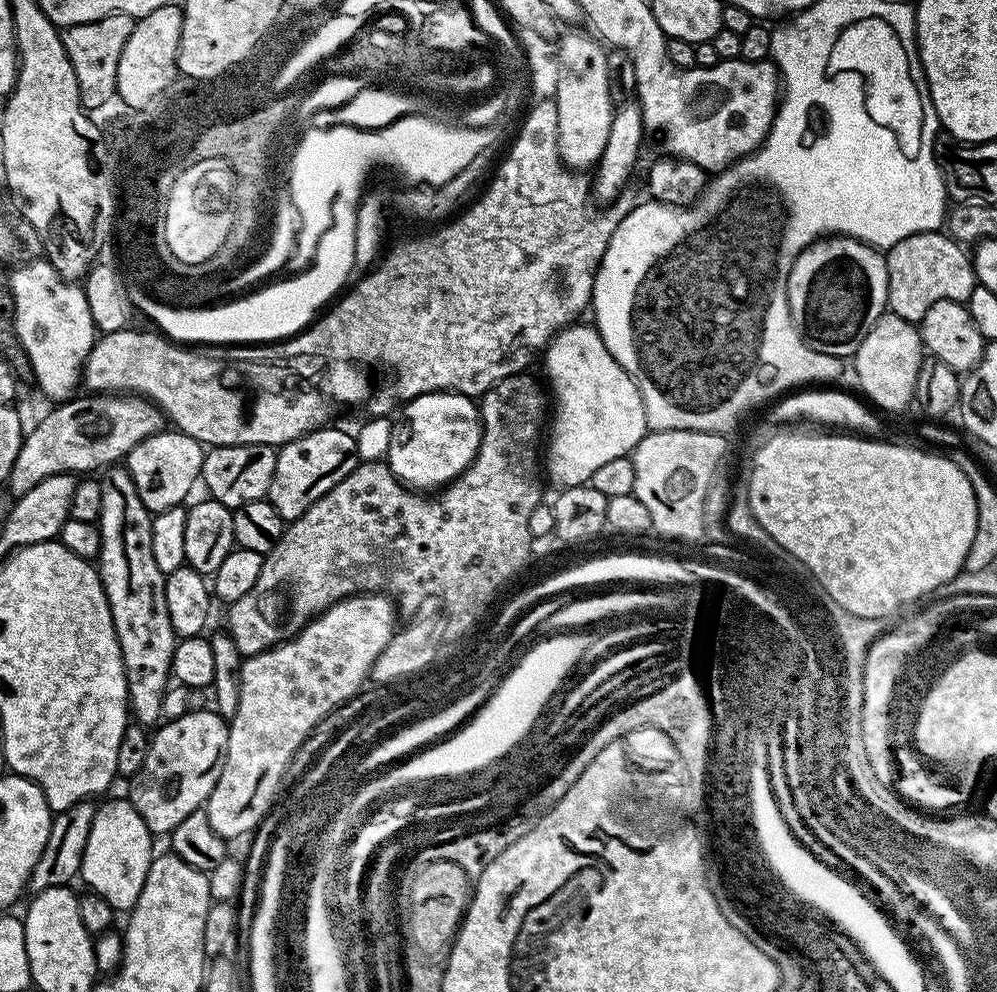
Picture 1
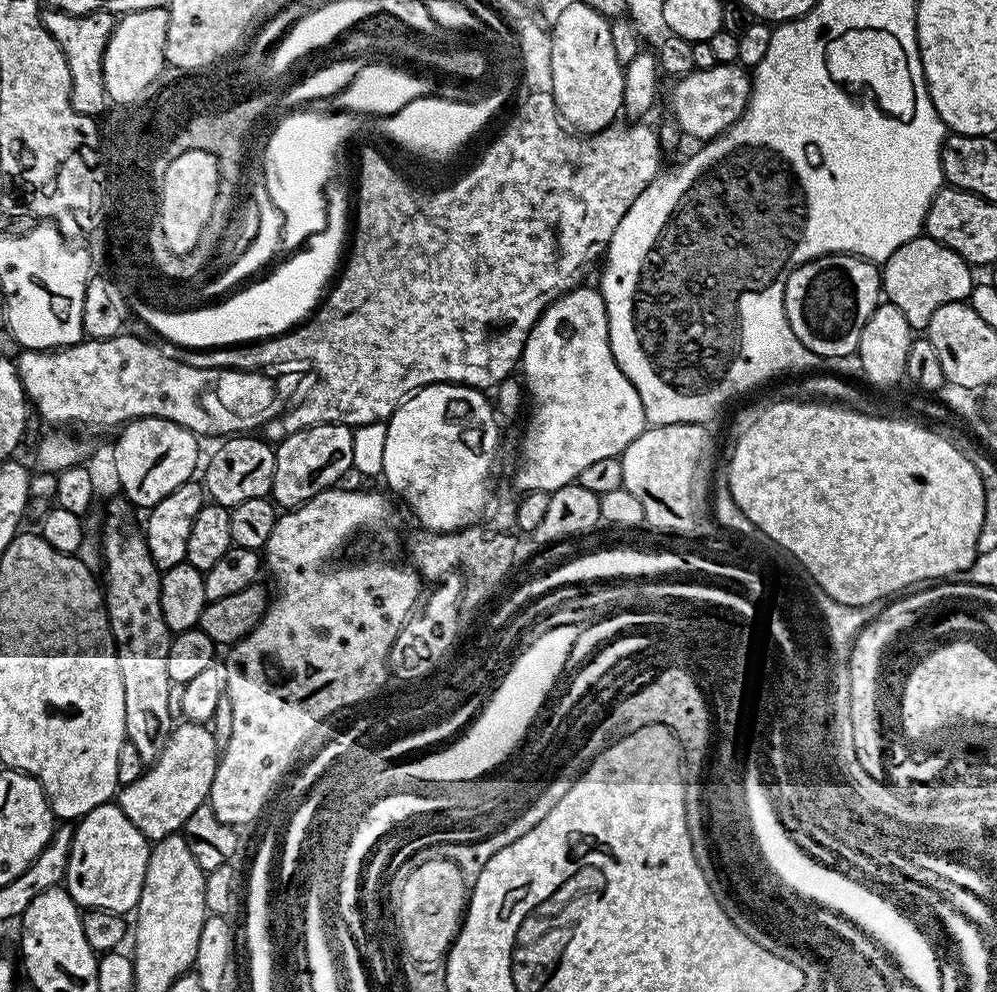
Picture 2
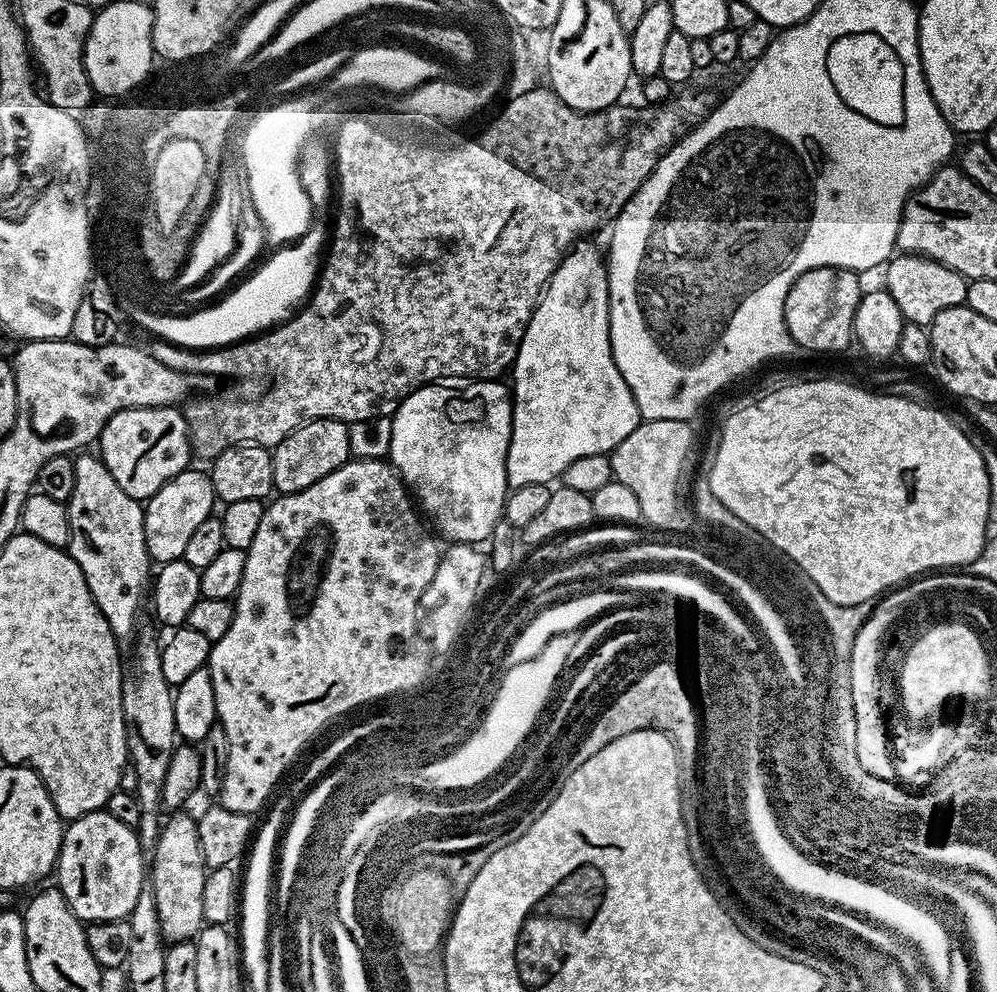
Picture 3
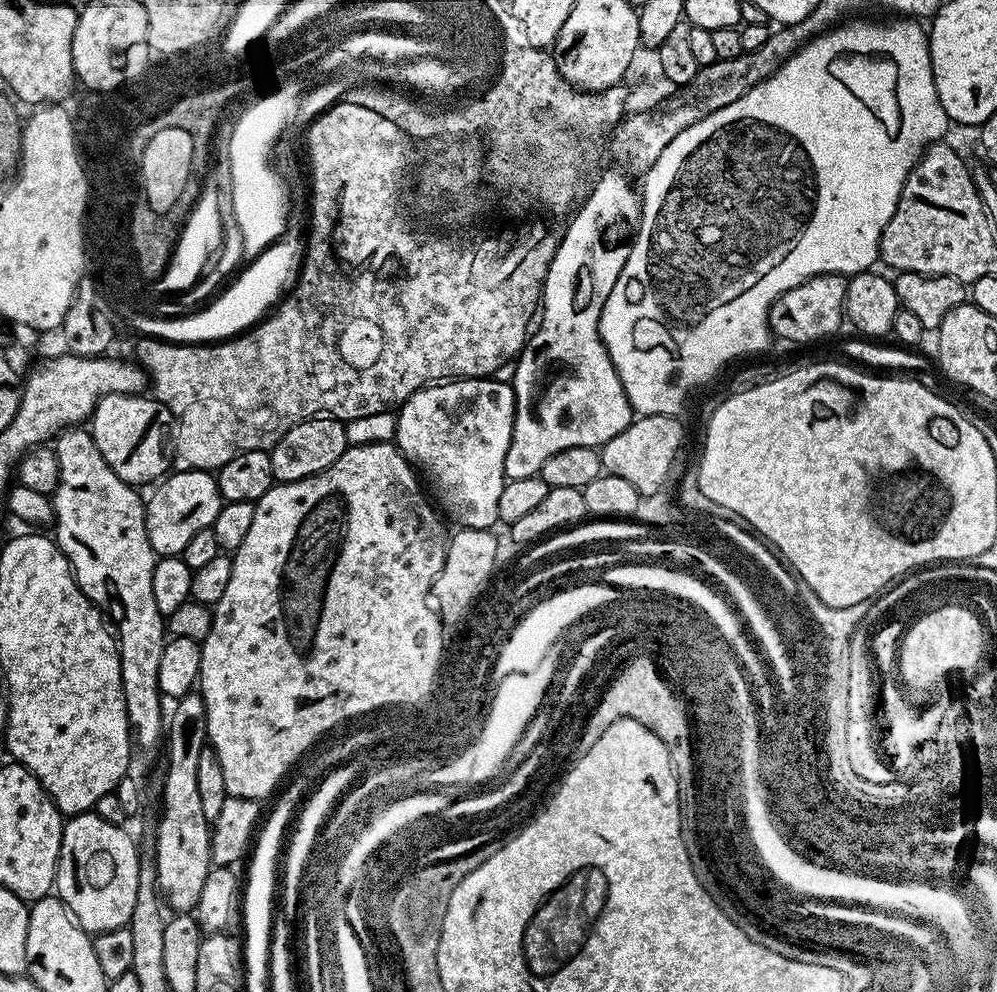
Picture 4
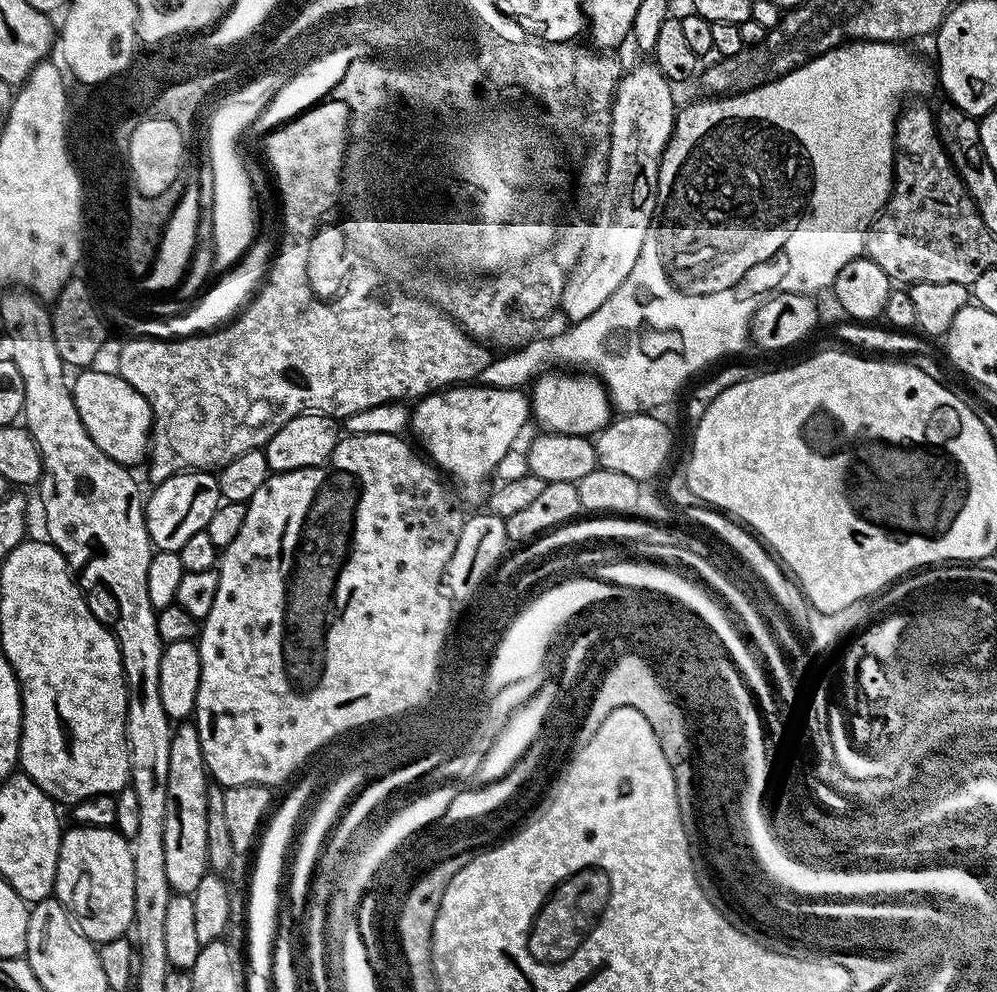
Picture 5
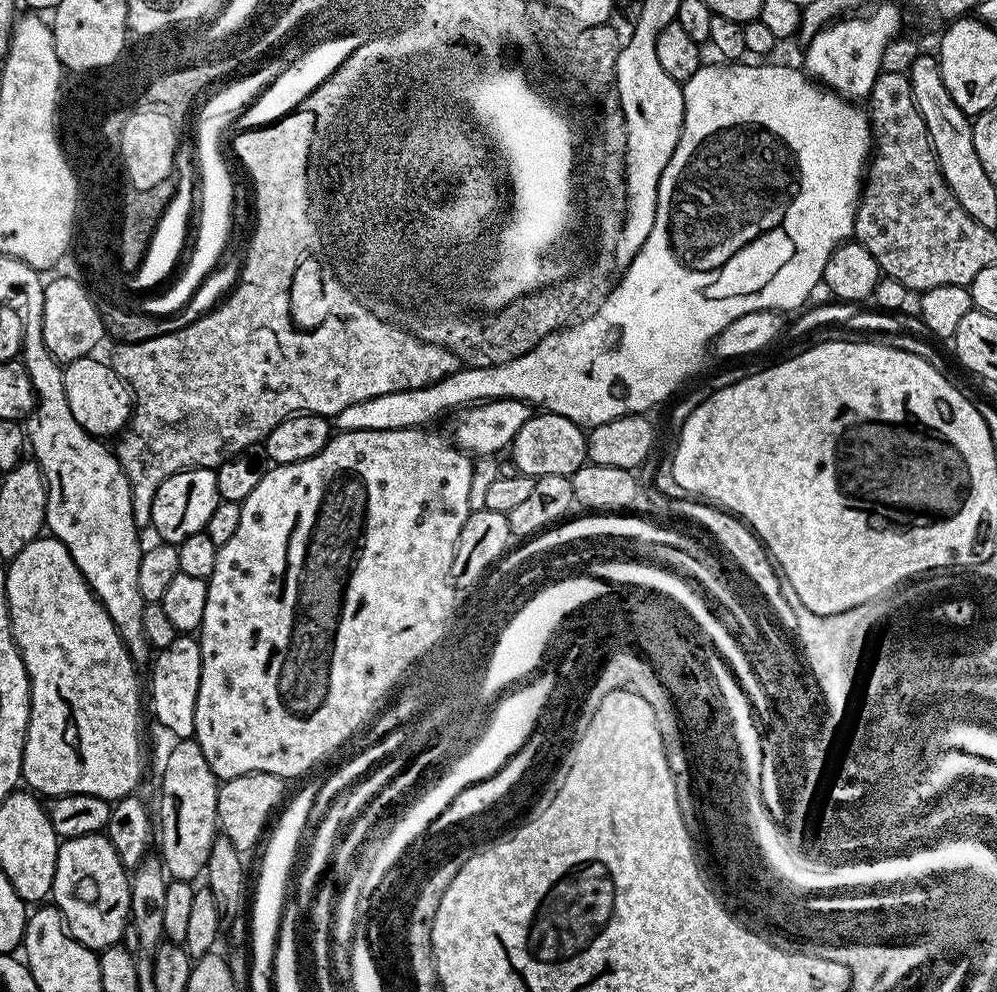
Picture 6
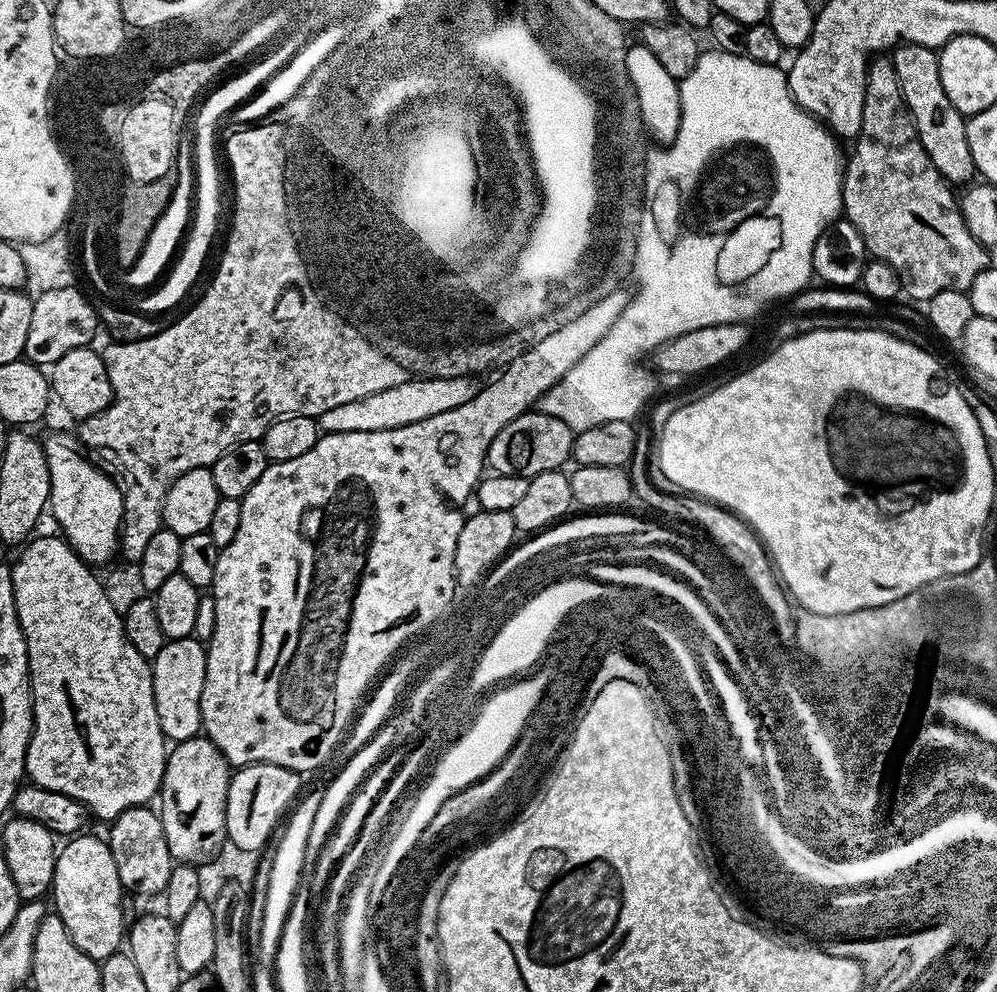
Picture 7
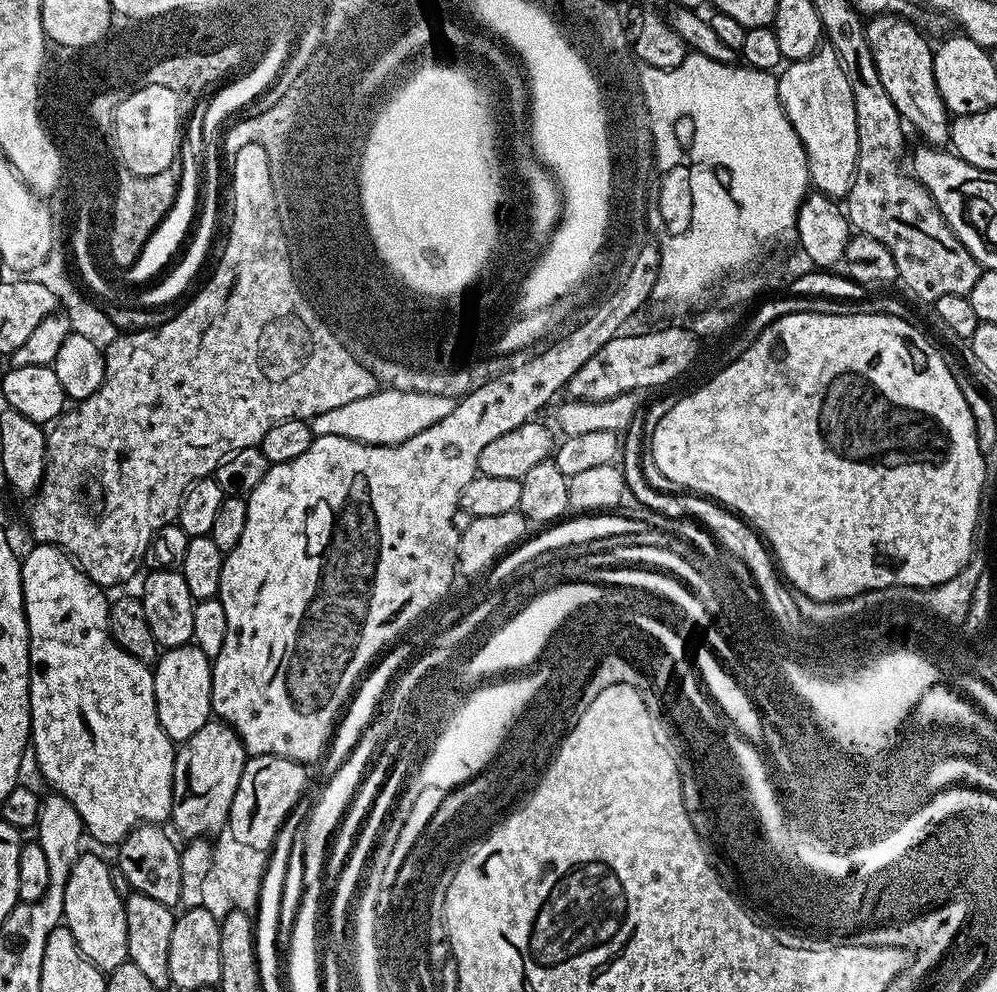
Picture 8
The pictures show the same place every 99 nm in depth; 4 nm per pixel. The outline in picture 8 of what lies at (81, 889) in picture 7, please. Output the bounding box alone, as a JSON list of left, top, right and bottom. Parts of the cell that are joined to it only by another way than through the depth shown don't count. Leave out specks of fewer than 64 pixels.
[63,854,128,974]

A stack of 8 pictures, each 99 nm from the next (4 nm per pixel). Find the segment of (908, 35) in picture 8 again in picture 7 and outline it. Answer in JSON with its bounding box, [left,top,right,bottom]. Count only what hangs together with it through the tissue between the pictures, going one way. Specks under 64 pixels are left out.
[890,44,977,185]

